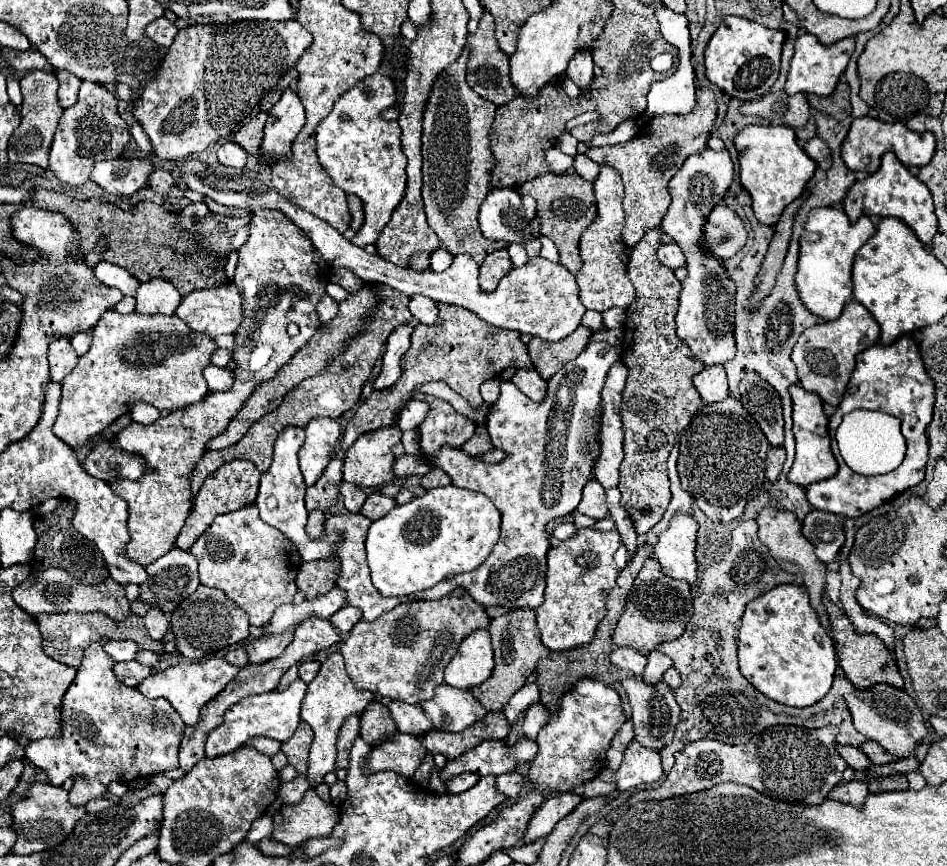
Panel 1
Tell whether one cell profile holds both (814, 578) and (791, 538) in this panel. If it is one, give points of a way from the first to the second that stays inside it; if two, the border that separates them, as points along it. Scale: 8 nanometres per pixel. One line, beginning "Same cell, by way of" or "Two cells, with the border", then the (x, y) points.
Same cell, by way of (804, 558)

